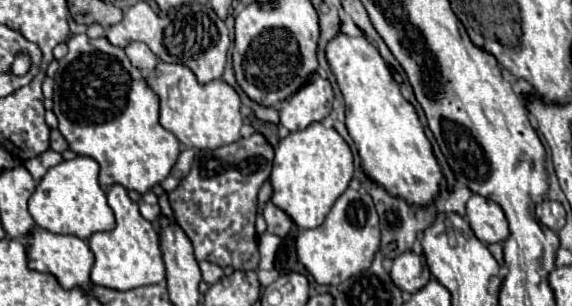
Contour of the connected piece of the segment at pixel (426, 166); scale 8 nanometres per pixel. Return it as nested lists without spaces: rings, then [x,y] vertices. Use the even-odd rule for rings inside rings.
[[[339,34],[327,46],[327,60],[329,60],[331,72],[337,78],[339,90],[345,98],[347,130],[349,130],[355,146],[357,146],[365,174],[371,180],[375,180],[377,184],[381,184],[387,190],[387,194],[399,196],[399,198],[403,198],[415,206],[429,206],[441,194],[443,174],[441,174],[441,168],[433,156],[431,142],[427,140],[427,136],[423,132],[423,126],[417,118],[415,108],[403,98],[399,84],[393,80],[385,60],[381,58],[381,54],[367,42],[365,36],[349,38],[349,36]]]

